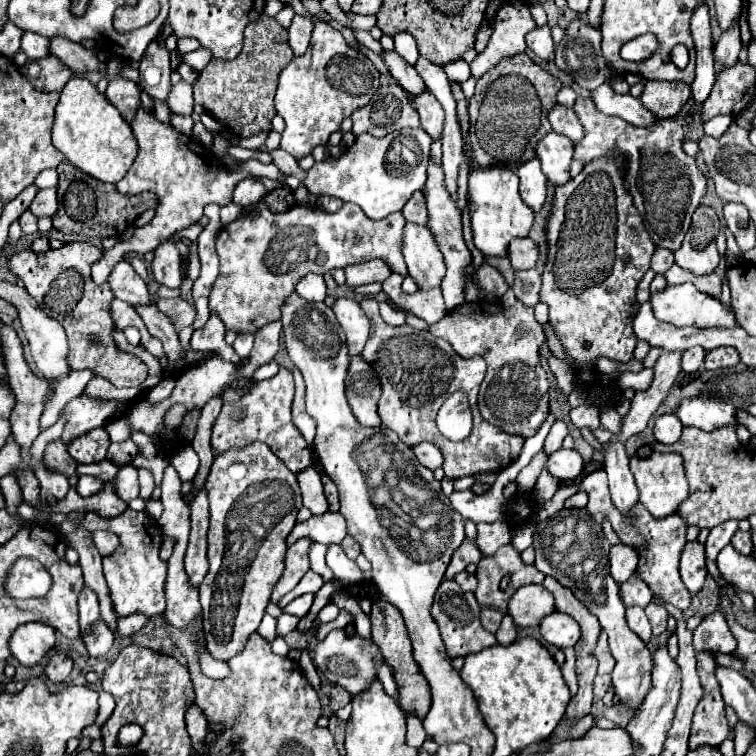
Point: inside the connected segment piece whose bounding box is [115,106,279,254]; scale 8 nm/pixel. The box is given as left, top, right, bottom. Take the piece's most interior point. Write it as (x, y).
(178, 169)

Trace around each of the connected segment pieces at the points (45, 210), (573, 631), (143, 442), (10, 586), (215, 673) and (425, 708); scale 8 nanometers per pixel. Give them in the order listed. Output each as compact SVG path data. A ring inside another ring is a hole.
M55 188L39 190L37 196L33 198L29 210L31 210L37 218L41 218L41 216L53 218L53 214L57 212L57 192L55 192Z
M553 612L553 614L545 616L539 624L539 630L541 630L543 640L557 648L573 646L581 634L579 624L571 616L561 614L561 612Z
M133 432L131 438L137 444L137 456L131 460L131 466L147 468L153 474L155 484L161 486L165 472L165 456L157 452L157 440L151 440L151 436L145 436L143 432Z
M19 558L7 570L5 588L13 598L41 598L51 588L51 576L41 562Z
M201 646L199 662L201 662L201 672L203 672L205 676L209 676L209 678L219 680L219 678L229 676L229 666L227 666L227 662L215 660L215 658L209 654L209 650L207 650L205 646Z
M379 598L377 602L373 602L373 610L371 610L369 618L371 618L371 638L379 646L385 660L389 662L393 676L399 684L399 706L405 712L415 712L419 718L425 718L425 714L429 712L429 706L431 706L431 692L429 692L429 684L423 678L417 662L413 660L411 640L409 640L405 622L401 618L401 612L393 604L389 604L385 598Z

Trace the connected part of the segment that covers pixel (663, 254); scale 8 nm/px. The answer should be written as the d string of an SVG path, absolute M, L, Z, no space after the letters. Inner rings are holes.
M657 248L655 254L653 254L653 258L651 258L651 270L665 274L667 268L671 268L671 266L673 266L673 252Z

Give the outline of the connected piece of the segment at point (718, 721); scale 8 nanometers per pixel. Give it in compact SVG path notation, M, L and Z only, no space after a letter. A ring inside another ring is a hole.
M697 652L697 664L705 692L693 714L689 748L697 748L701 744L719 746L729 736L729 724L725 718L725 702L715 680L715 658L711 652Z

